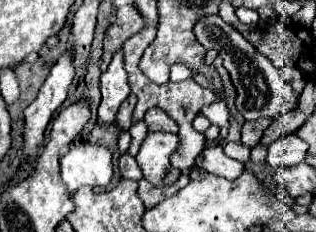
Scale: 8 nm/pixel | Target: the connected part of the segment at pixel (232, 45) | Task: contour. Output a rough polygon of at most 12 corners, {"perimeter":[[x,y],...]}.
{"perimeter":[[220,16],[194,24],[224,58],[246,120],[292,110],[280,70]]}

